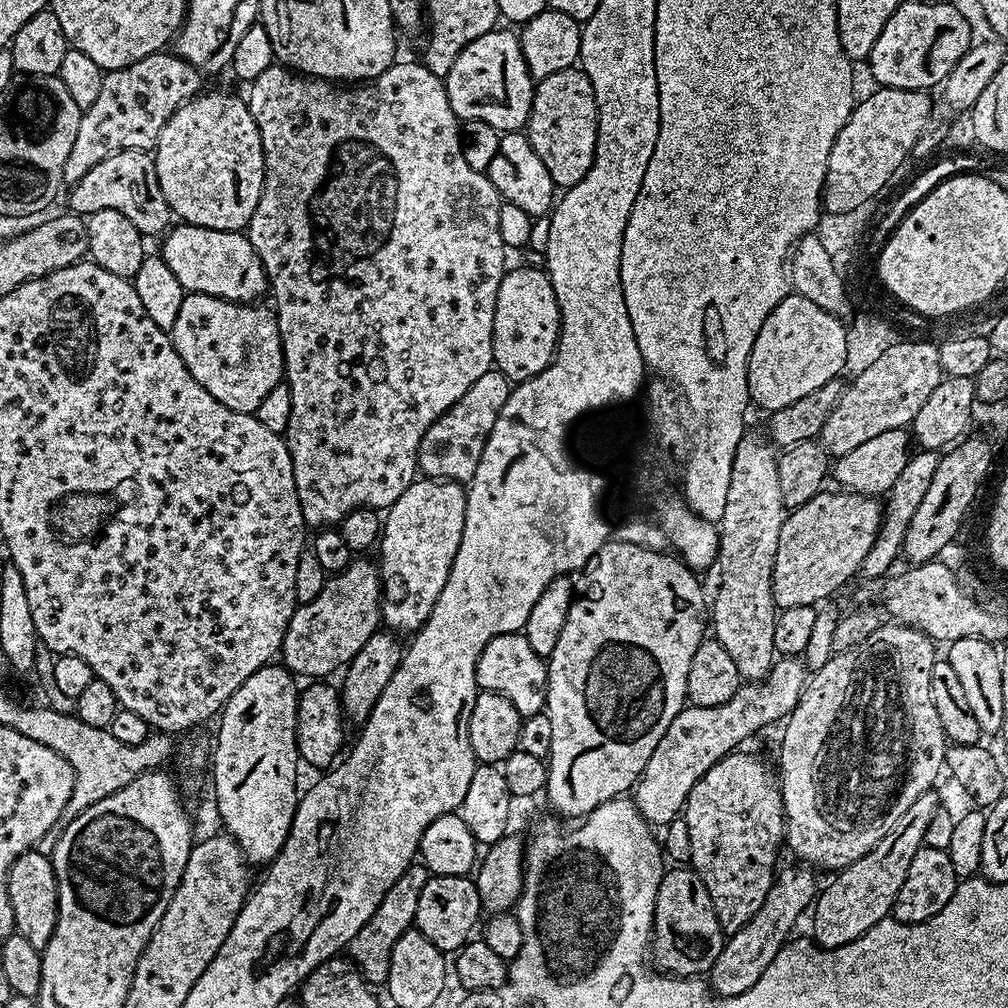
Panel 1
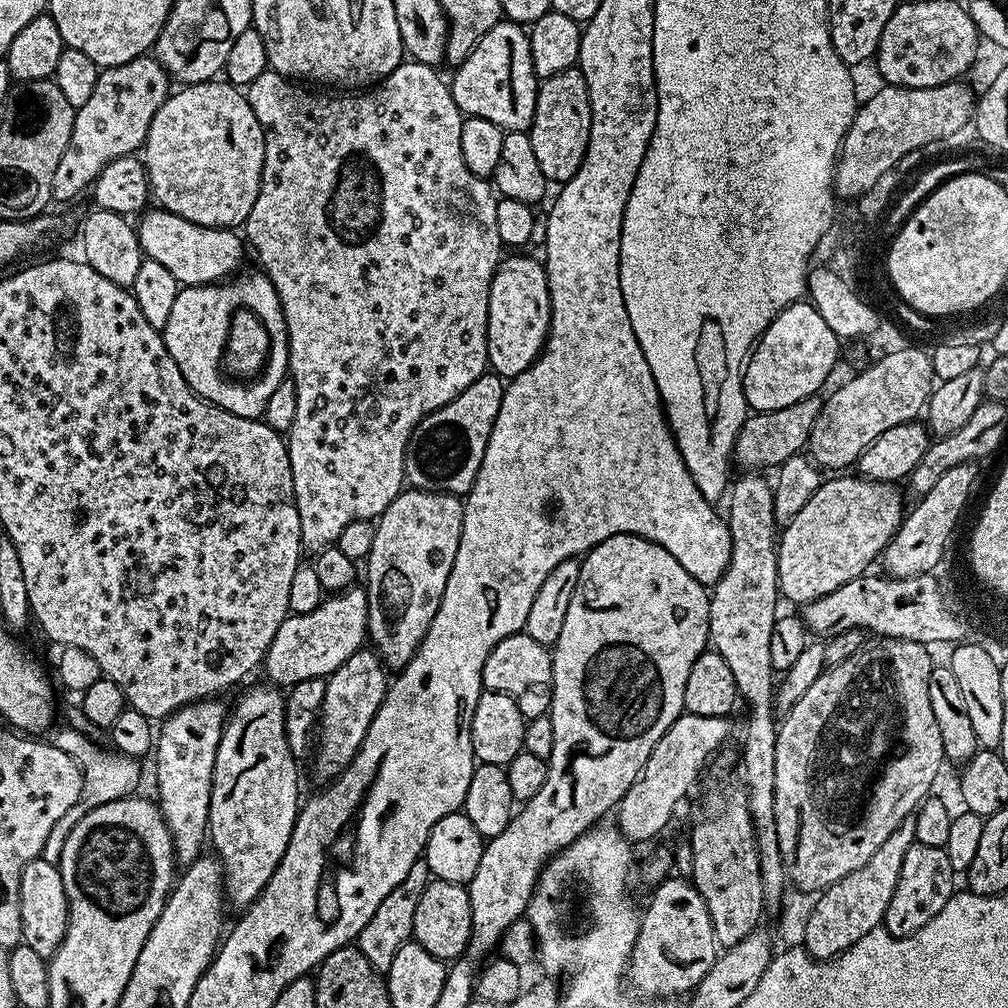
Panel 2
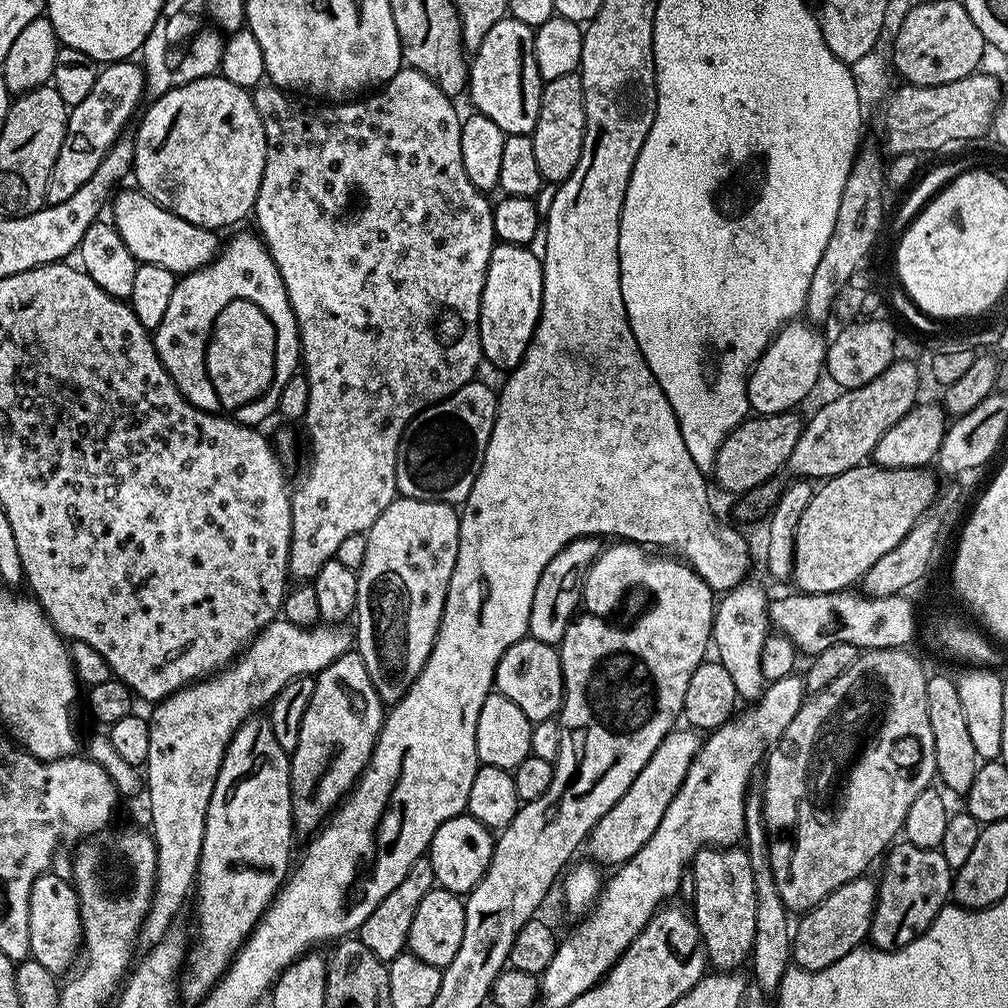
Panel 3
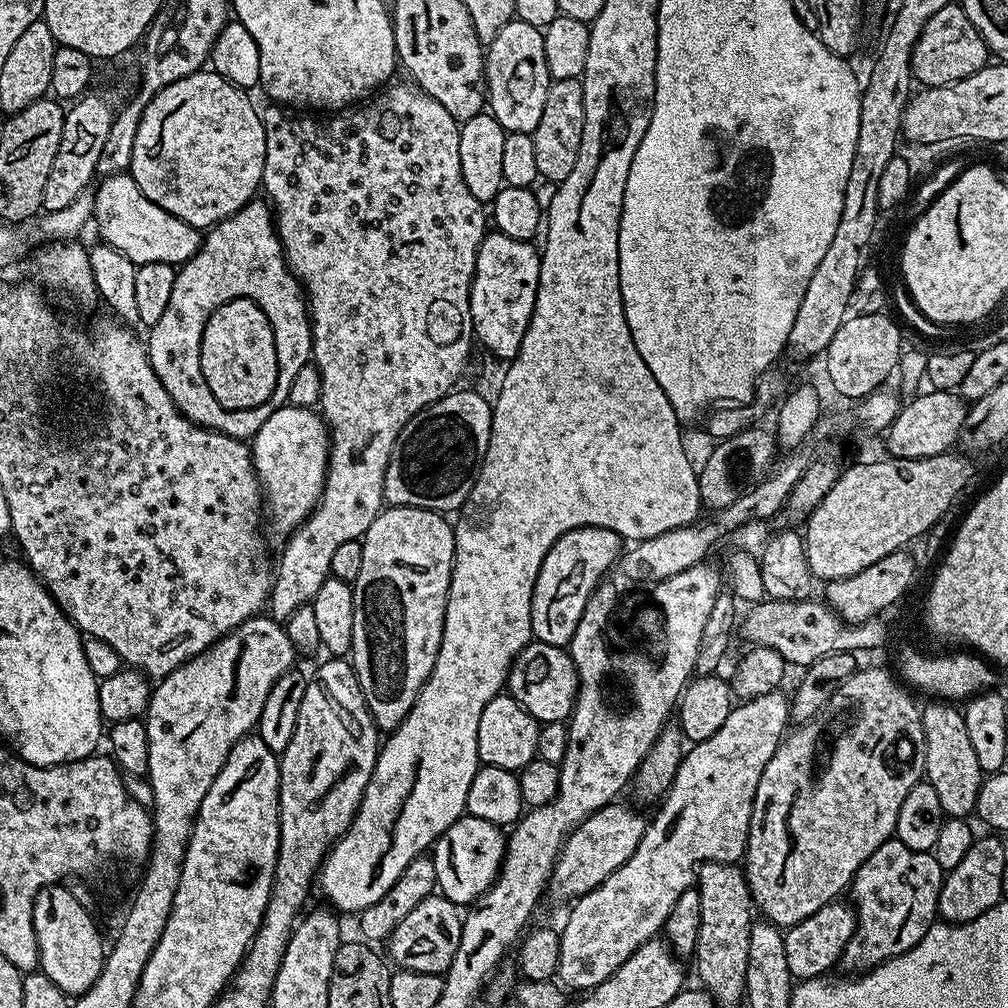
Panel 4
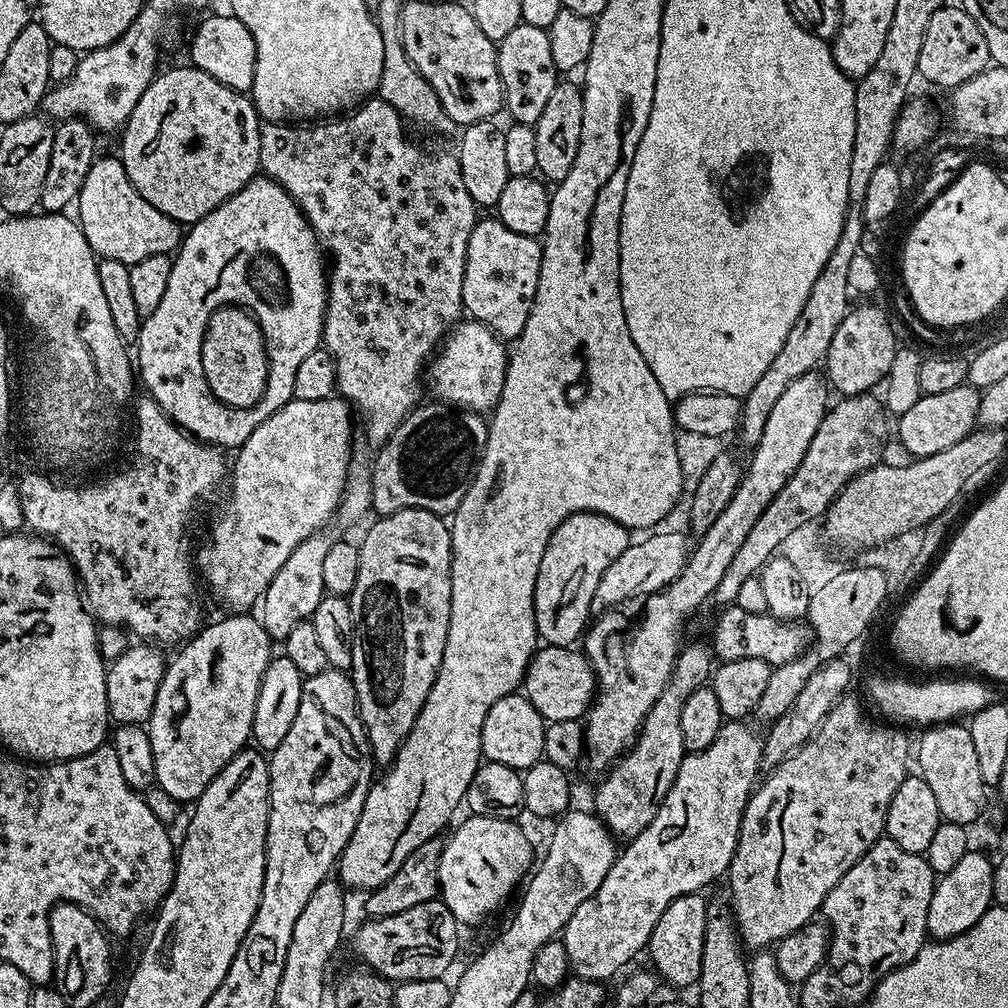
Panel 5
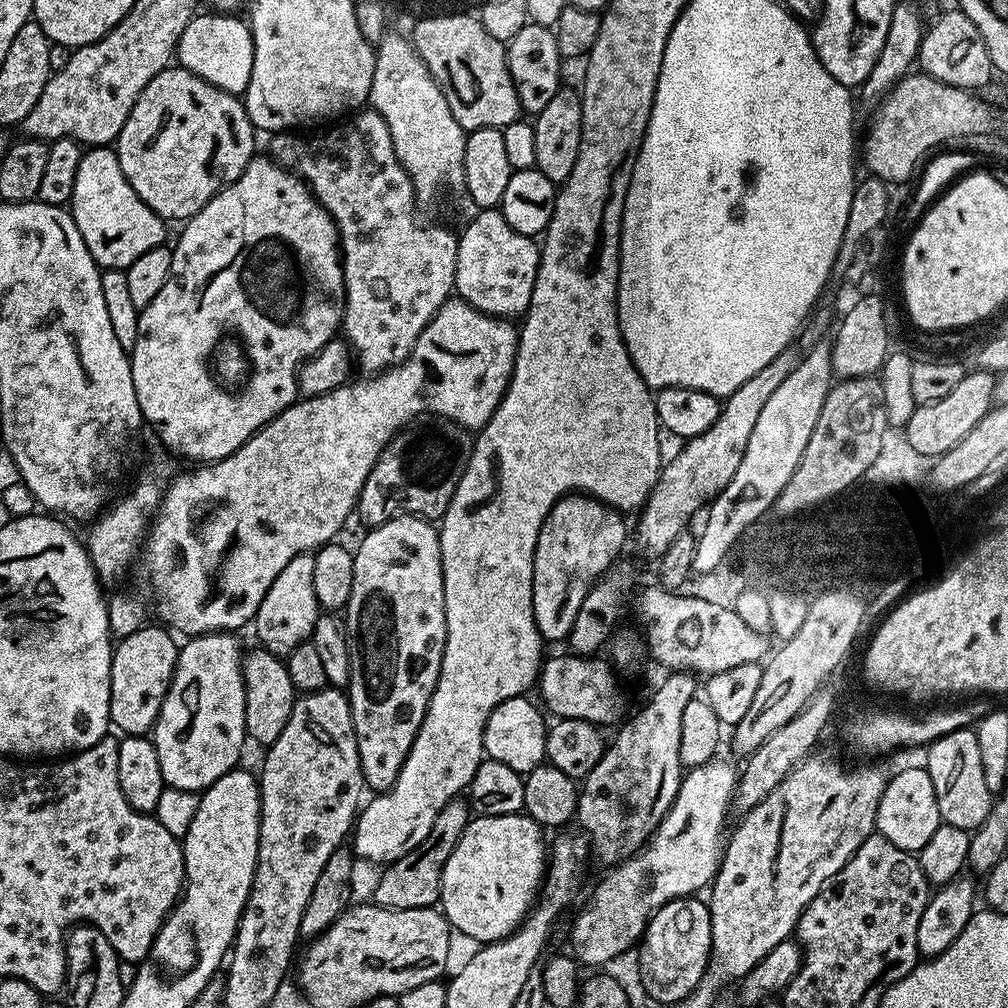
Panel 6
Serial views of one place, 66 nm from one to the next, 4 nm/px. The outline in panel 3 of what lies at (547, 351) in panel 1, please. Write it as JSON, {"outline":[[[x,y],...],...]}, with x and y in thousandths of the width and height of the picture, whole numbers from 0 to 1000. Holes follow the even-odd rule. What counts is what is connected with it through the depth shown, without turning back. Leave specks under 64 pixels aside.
{"outline":[[[494,240],[486,252],[482,282],[478,284],[476,301],[476,351],[500,371],[513,365],[532,330],[538,308],[540,264],[535,253],[518,242]]]}

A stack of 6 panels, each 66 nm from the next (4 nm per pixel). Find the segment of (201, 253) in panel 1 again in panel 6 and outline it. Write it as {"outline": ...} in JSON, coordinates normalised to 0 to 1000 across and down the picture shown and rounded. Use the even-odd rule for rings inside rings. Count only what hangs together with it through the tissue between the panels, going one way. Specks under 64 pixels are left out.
{"outline":[[[91,145],[80,154],[73,173],[69,209],[85,248],[100,267],[126,268],[145,248],[164,241],[165,219],[133,192],[110,146]]]}

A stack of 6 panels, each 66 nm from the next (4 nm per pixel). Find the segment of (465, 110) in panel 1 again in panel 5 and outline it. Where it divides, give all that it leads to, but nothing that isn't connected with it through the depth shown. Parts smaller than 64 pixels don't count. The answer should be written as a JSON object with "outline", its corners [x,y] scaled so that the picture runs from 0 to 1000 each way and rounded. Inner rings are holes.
{"outline":[[[517,23],[502,38],[495,41],[492,54],[494,69],[500,82],[500,107],[514,123],[531,124],[554,82],[550,58],[546,54],[546,38],[541,29]]]}

